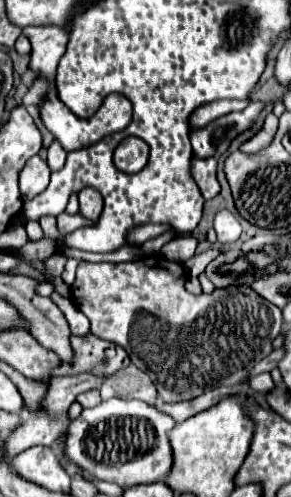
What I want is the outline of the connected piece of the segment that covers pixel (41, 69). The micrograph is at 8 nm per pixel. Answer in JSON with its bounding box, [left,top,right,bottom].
[22,25,68,85]

